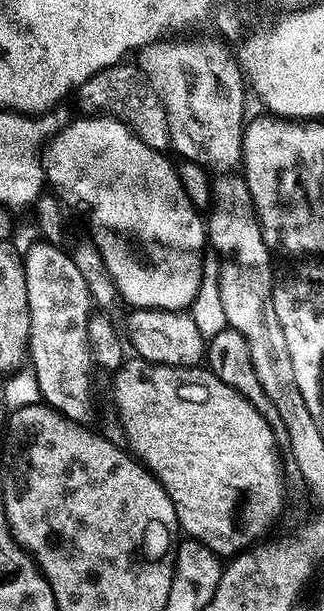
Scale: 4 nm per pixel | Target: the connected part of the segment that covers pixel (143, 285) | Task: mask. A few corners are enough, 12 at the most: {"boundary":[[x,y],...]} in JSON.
{"boundary":[[114,116],[52,137],[46,179],[136,308],[190,309],[208,243],[174,163]]}

